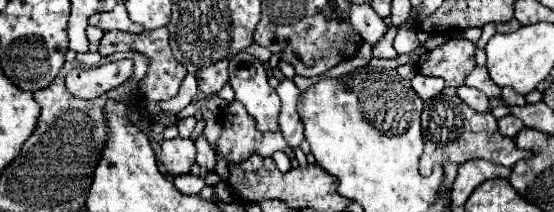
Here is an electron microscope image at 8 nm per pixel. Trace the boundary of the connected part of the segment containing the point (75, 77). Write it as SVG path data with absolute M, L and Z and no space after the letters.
M132 61L106 63L92 69L72 69L66 75L66 87L74 97L96 99L102 93L122 85L132 75Z

